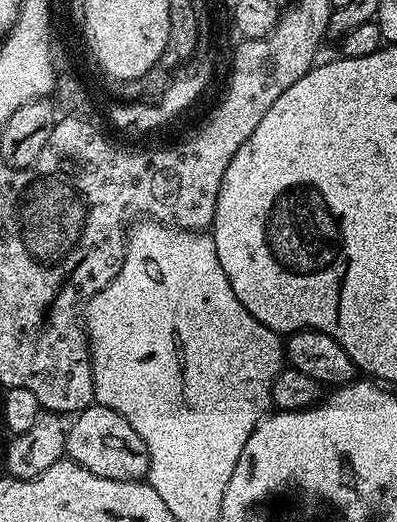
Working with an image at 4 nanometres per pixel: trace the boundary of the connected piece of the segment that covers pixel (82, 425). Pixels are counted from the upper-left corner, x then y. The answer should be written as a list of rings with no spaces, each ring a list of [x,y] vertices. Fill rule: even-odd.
[[[96,403],[88,405],[68,422],[65,452],[68,460],[95,475],[103,475],[103,479],[136,481],[144,478],[149,471],[149,452],[143,439],[139,439],[139,431],[135,431],[123,415],[111,411],[111,407]]]

